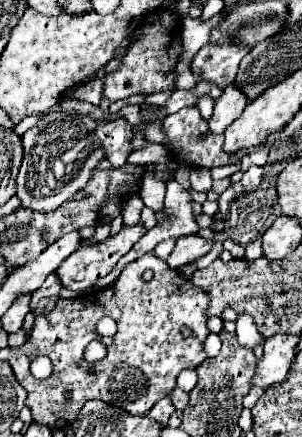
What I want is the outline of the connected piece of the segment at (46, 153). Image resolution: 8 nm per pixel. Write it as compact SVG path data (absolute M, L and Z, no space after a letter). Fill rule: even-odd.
M52 112L44 120L40 120L34 128L30 128L24 136L24 160L18 174L16 196L20 198L24 208L30 210L56 210L62 202L72 198L78 190L82 190L96 168L98 160L104 158L102 144L94 132L90 132L78 114L74 112ZM48 124L56 124L54 132L48 132Z

